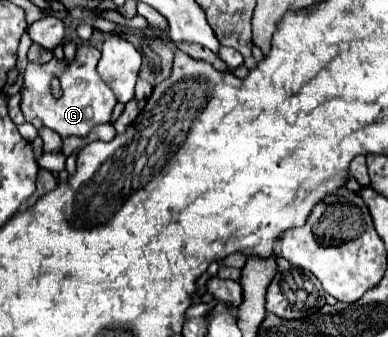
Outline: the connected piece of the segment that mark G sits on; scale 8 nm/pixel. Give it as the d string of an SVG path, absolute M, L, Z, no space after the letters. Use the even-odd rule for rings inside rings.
M81 44L77 48L75 60L69 66L65 66L65 62L57 62L55 58L49 64L27 64L25 82L21 88L21 110L25 114L25 120L31 122L33 118L39 118L43 126L55 130L61 138L67 136L85 138L93 126L111 122L117 98L113 90L109 90L109 86L97 74L99 56L101 52L97 48ZM53 78L59 78L61 82L63 96L59 100L55 100L49 92L49 84Z

